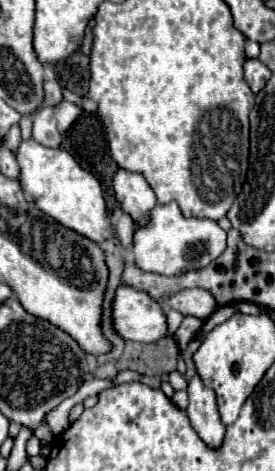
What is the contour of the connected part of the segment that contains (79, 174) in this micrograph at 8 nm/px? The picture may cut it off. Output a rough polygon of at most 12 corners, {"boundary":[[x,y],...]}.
{"boundary":[[21,142],[25,198],[97,244],[109,238],[101,182],[67,150]]}

